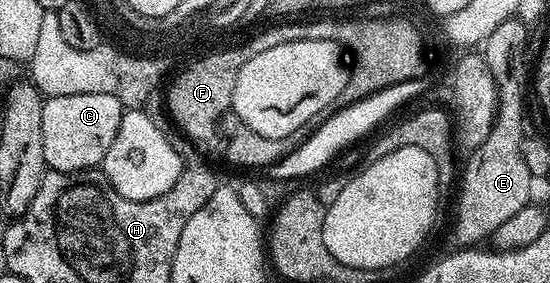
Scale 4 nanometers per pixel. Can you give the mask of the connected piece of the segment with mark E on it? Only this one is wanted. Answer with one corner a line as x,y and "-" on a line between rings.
517,24
497,26
485,40
483,55
491,72
492,82
496,86
497,111
487,138
470,153
471,158
463,174
453,226
453,236
458,243
456,245
461,248
471,248
483,239
490,239
495,228
505,219
511,218
511,215
517,214
532,197
530,194
533,177
522,156
522,142
525,139
523,106
525,107
525,85
528,83
527,73
523,70
523,30

